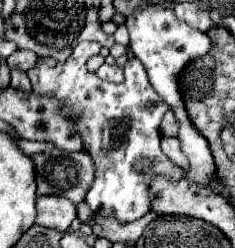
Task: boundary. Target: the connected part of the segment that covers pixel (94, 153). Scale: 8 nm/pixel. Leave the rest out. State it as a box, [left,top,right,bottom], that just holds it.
[30,42,182,222]

